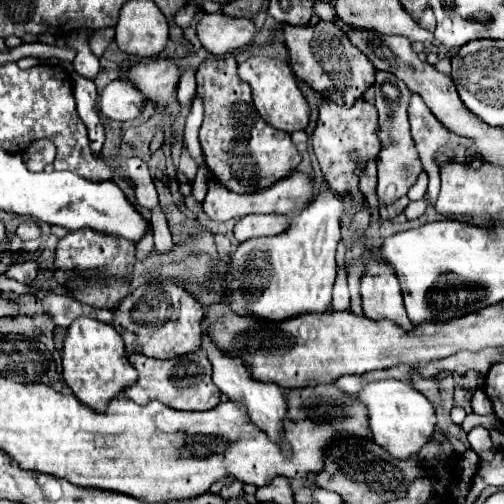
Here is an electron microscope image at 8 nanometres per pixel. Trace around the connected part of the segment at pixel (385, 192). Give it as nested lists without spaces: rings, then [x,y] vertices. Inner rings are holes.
[[[376,72],[376,108],[378,108],[378,116],[380,116],[380,140],[384,144],[382,152],[378,154],[376,162],[378,162],[378,204],[380,206],[390,206],[394,204],[400,196],[404,196],[408,192],[408,188],[416,182],[422,164],[418,158],[418,152],[414,148],[412,136],[410,136],[410,124],[408,124],[408,98],[410,98],[410,90],[408,86],[404,86],[404,82],[400,82],[392,72]]]

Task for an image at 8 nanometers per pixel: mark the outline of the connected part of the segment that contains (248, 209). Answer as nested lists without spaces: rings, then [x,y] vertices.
[[[204,156],[202,160],[198,162],[198,168],[204,170],[206,178],[208,178],[208,192],[206,192],[206,198],[202,202],[204,206],[204,212],[212,218],[212,220],[238,220],[242,216],[248,216],[248,214],[294,214],[298,212],[314,194],[314,188],[312,188],[312,180],[308,176],[304,176],[302,172],[292,172],[290,176],[286,176],[284,180],[278,180],[276,184],[264,188],[264,190],[256,190],[256,192],[250,192],[250,194],[238,194],[238,192],[232,192],[228,190],[224,184],[220,184],[208,170],[206,162],[204,162]]]

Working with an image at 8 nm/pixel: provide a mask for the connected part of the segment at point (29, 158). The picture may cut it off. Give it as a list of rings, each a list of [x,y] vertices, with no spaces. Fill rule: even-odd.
[[[34,140],[26,152],[22,152],[24,162],[30,170],[42,172],[46,164],[52,164],[56,158],[56,146],[50,140]]]

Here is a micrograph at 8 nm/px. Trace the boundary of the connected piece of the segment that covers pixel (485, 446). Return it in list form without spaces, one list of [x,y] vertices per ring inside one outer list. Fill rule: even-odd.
[[[476,426],[468,432],[468,442],[470,442],[470,448],[482,458],[482,460],[492,460],[492,454],[494,454],[494,448],[492,448],[492,442],[490,442],[490,432],[482,426]]]

